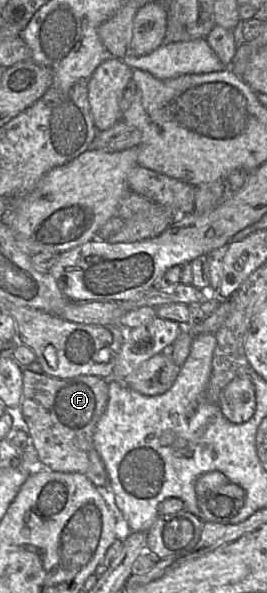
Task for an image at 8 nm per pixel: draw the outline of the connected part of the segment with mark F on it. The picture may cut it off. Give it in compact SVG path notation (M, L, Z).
M25 367L22 377L22 416L43 466L56 472L80 473L96 487L109 488L108 474L94 446L96 425L108 403L108 381L90 375L57 378Z

